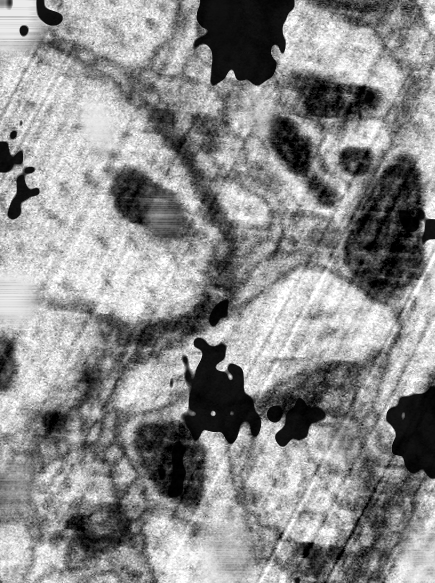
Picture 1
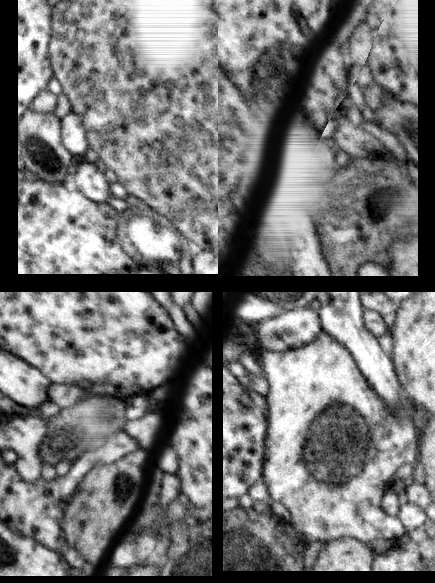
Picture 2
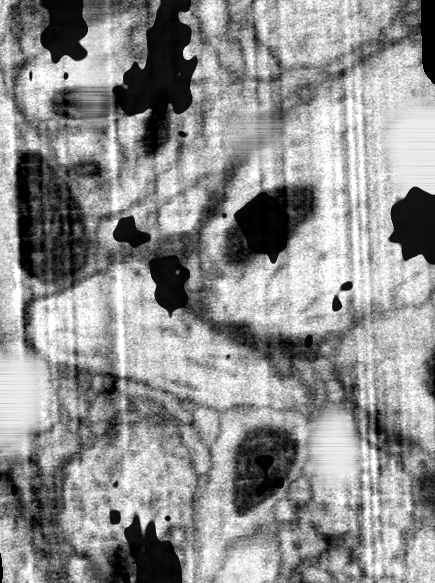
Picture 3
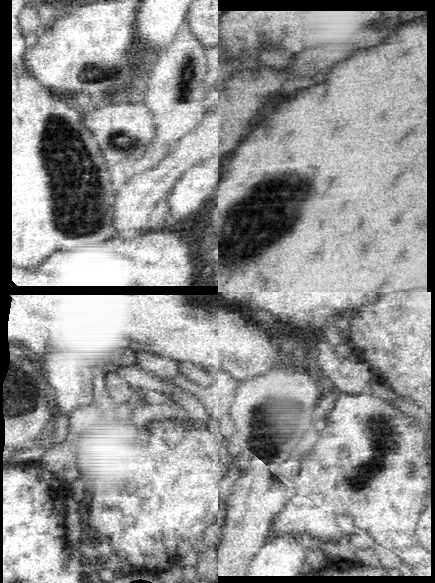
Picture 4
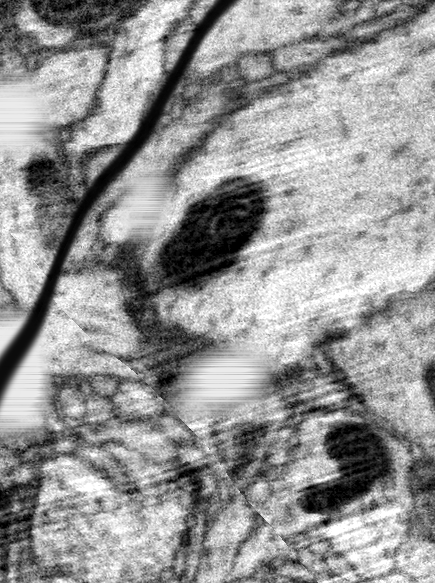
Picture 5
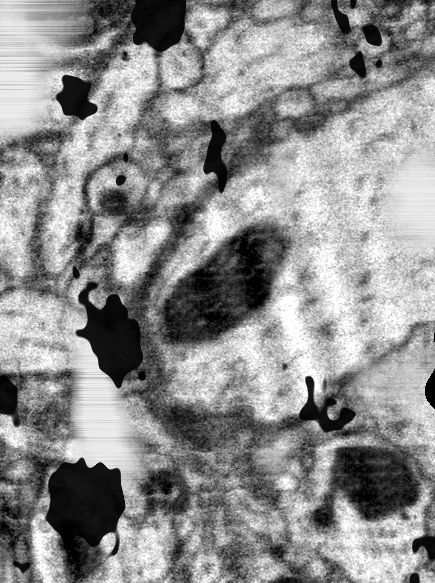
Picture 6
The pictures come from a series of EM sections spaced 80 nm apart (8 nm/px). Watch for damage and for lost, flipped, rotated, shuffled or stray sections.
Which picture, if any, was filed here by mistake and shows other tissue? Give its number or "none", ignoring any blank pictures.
2

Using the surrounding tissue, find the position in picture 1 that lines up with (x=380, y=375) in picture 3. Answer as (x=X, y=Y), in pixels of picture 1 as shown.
(x=54, y=375)

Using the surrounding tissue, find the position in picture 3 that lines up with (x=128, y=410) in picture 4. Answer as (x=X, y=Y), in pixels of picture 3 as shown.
(x=89, y=423)

